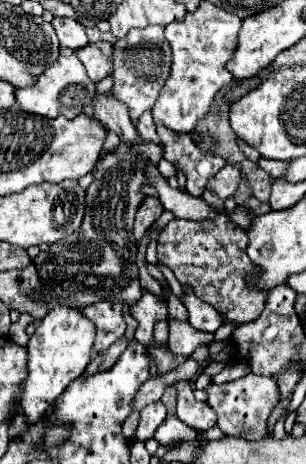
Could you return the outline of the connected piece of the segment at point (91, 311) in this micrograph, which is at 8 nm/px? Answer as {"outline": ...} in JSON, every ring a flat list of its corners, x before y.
{"outline":[[96,302,82,308,82,314,96,324,96,342,94,350,106,350,110,344,120,340,126,332,126,322,122,316,122,302]]}

